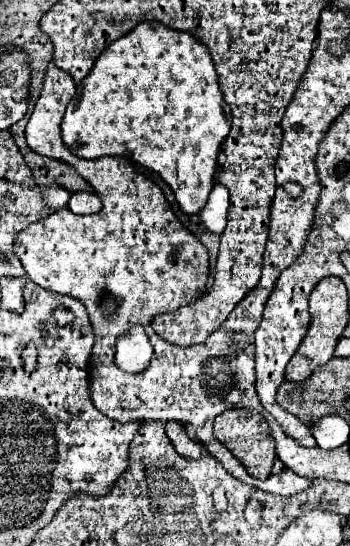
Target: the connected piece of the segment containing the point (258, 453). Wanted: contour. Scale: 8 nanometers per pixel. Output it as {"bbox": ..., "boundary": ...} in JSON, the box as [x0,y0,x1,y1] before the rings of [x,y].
{"bbox":[215,409,275,481],"boundary":[[[227,409],[215,419],[215,437],[245,465],[249,475],[265,481],[271,475],[275,461],[275,441],[269,433],[267,421],[255,409]]]}

